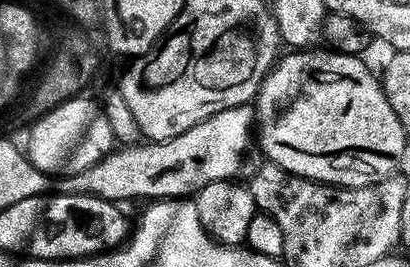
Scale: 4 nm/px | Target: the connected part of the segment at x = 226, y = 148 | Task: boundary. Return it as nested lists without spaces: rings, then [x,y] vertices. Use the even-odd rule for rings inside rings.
[[[251,104],[226,108],[172,140],[119,146],[93,166],[54,181],[56,193],[96,196],[102,200],[154,202],[191,198],[211,182],[235,180],[256,171],[261,160],[257,147],[257,113]]]

